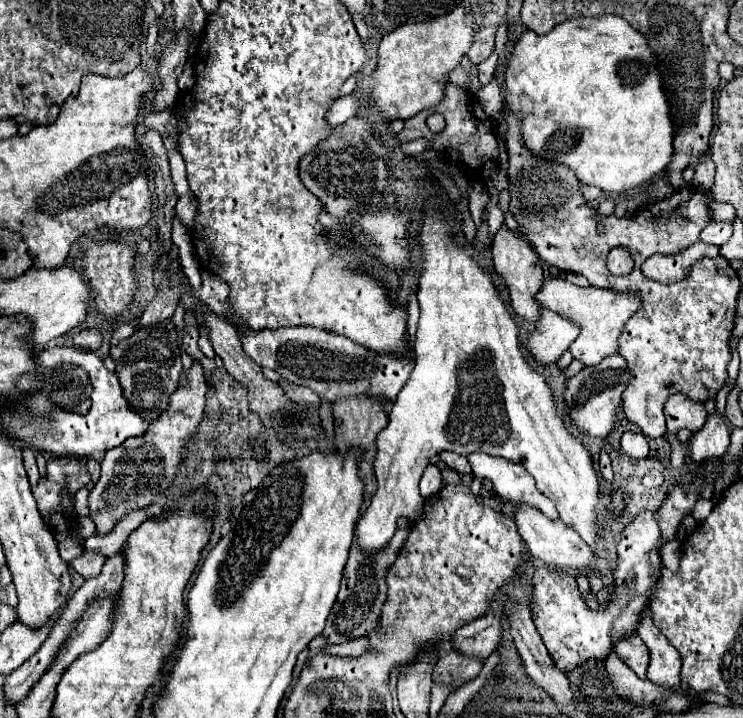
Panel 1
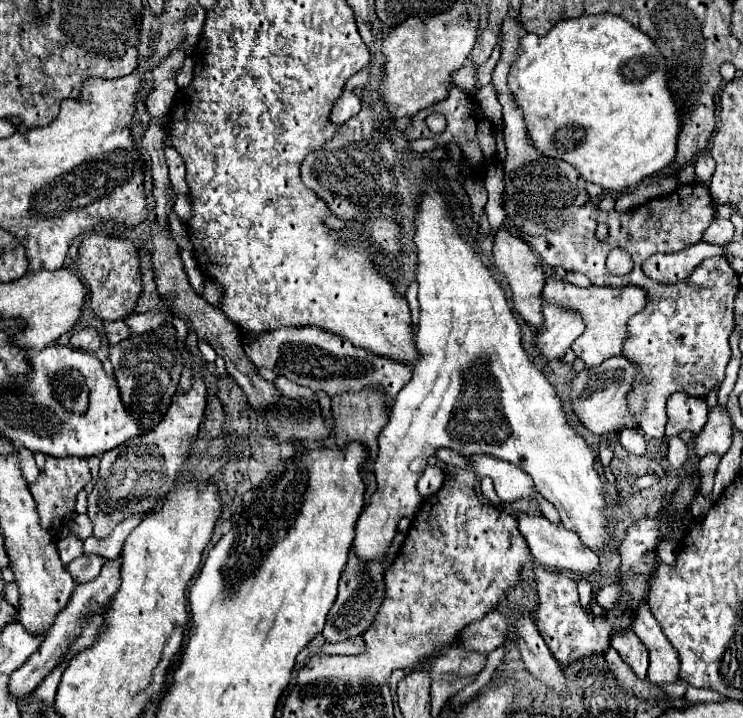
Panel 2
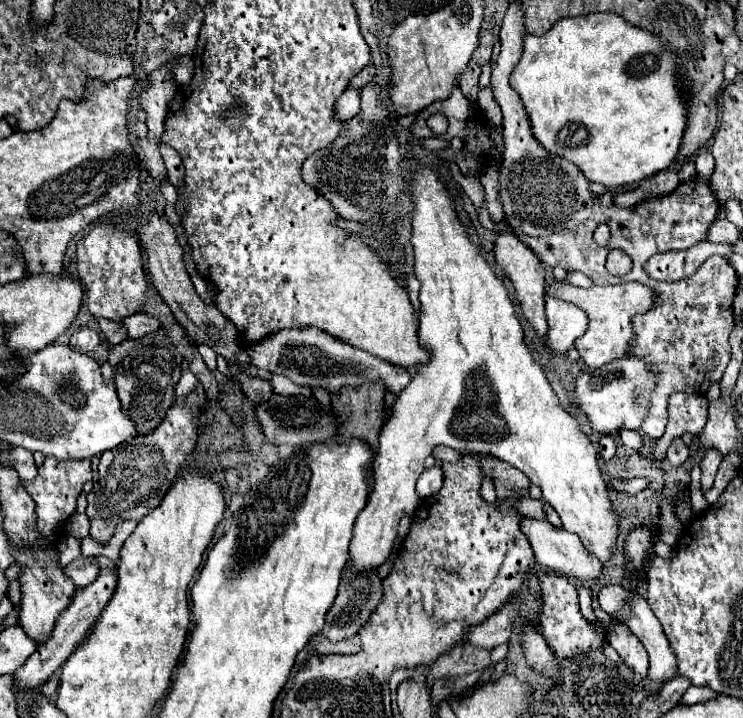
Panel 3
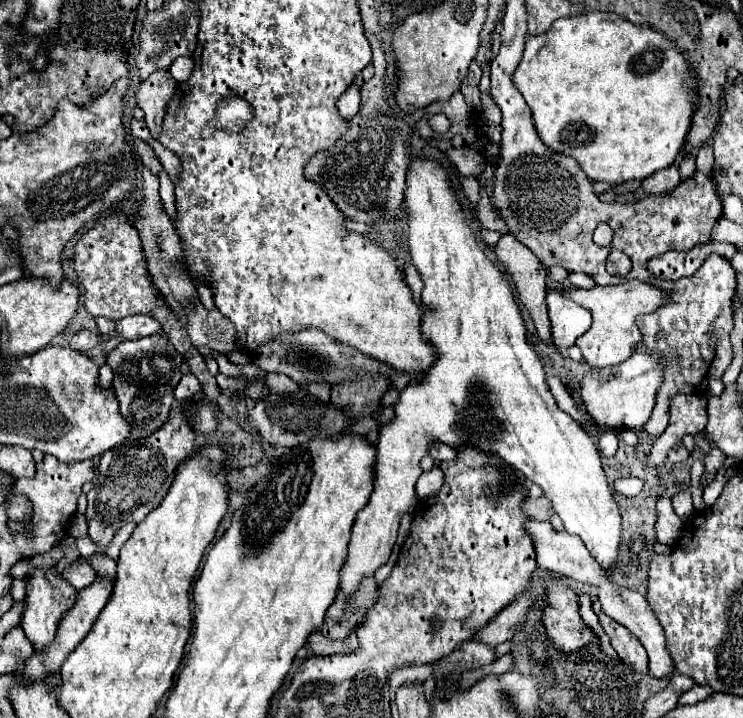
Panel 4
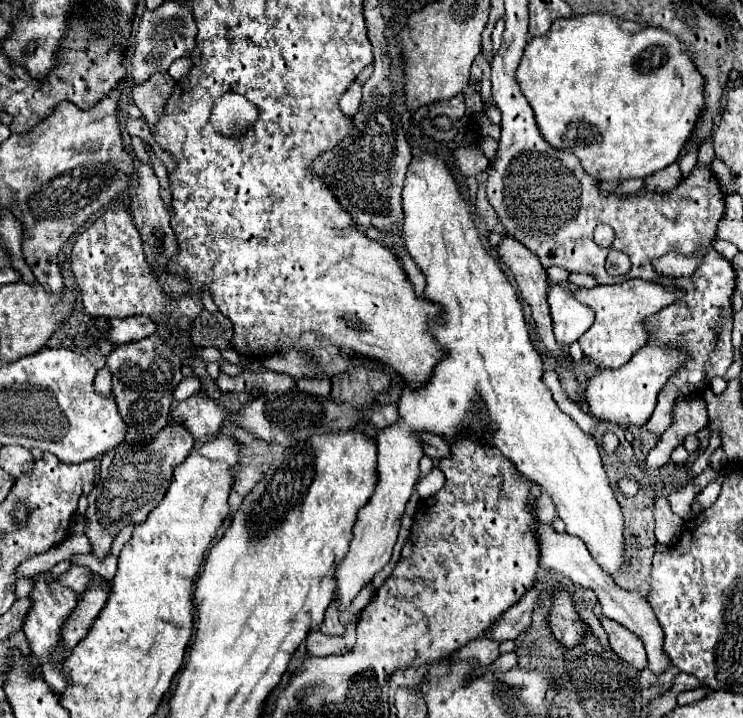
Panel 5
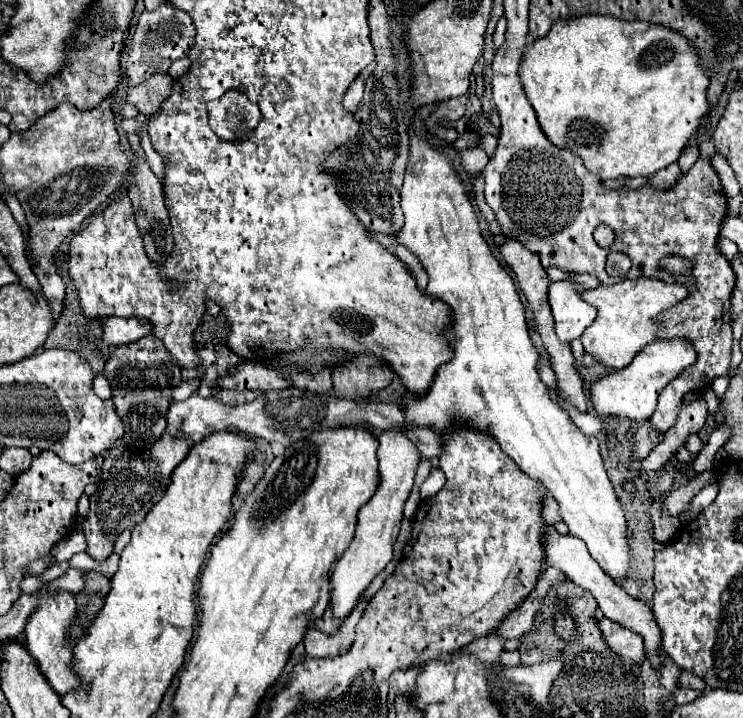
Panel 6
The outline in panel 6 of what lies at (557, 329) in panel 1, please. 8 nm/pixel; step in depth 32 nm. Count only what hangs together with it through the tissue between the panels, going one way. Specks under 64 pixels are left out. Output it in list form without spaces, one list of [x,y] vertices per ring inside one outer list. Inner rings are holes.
[[[568,274],[560,282],[550,284],[548,302],[552,306],[554,322],[556,322],[556,334],[562,342],[572,342],[574,338],[580,338],[582,332],[594,322],[596,308],[592,308],[582,296],[580,296],[580,284],[574,280],[576,274]]]

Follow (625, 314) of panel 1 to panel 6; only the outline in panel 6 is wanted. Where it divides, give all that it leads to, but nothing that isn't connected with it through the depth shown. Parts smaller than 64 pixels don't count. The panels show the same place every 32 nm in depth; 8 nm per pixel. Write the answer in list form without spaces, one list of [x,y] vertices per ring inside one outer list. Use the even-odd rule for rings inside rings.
[[[646,276],[634,280],[626,278],[614,286],[602,284],[594,290],[584,290],[582,298],[588,300],[598,310],[596,320],[582,334],[584,350],[594,354],[600,360],[600,364],[608,368],[614,370],[626,368],[632,362],[632,358],[644,350],[644,346],[658,340],[660,332],[658,316],[676,306],[678,302],[682,302],[686,296],[688,288],[684,284],[664,282],[660,278],[646,278]]]

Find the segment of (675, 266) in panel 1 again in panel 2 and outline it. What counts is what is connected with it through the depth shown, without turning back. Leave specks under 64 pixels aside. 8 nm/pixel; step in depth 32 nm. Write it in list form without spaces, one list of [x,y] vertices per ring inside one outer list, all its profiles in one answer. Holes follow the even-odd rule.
[[[698,242],[688,246],[682,252],[676,254],[654,254],[650,256],[642,270],[646,272],[646,276],[650,276],[656,282],[678,282],[690,276],[690,272],[694,272],[694,268],[698,264],[702,264],[706,258],[716,256],[716,254],[726,254],[726,246],[708,244],[708,242]]]

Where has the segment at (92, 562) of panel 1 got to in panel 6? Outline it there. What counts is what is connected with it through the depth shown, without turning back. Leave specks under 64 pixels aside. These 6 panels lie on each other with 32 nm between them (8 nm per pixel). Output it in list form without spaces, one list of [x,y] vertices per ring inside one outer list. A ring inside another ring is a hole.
[[[70,568],[64,576],[56,578],[52,584],[48,584],[48,594],[58,594],[58,592],[78,594],[82,588],[84,588],[84,572]]]

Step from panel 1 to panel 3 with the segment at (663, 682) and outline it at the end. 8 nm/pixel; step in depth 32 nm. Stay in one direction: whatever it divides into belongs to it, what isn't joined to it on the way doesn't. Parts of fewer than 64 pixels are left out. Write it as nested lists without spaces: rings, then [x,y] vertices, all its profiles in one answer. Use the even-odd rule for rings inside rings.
[[[602,584],[600,592],[598,592],[598,602],[600,602],[600,608],[602,608],[604,612],[608,612],[614,620],[618,620],[618,622],[622,622],[624,626],[628,626],[630,632],[632,632],[634,636],[638,636],[638,640],[644,644],[644,648],[646,648],[646,652],[648,652],[648,656],[650,656],[648,676],[650,676],[652,680],[656,680],[656,682],[668,682],[670,678],[676,676],[676,658],[674,658],[674,654],[672,654],[672,650],[670,650],[670,644],[668,644],[668,640],[666,640],[666,636],[664,636],[664,630],[660,628],[660,622],[656,620],[654,612],[650,610],[648,602],[644,600],[644,596],[630,592],[630,590],[626,590],[624,586],[620,586],[620,584],[616,584],[616,586],[612,586],[612,584]]]

